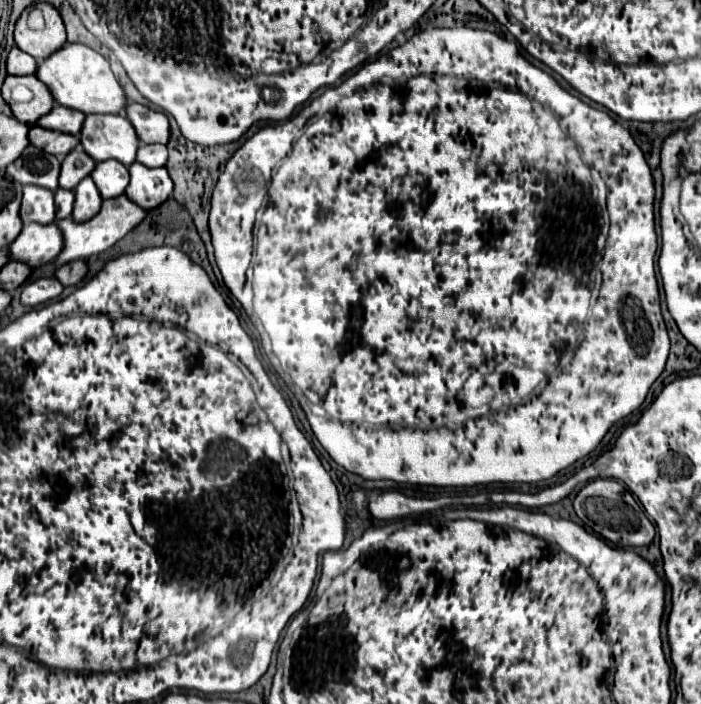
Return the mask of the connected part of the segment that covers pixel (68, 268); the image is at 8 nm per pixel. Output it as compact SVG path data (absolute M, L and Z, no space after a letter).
M74 260L74 262L68 262L68 264L60 266L60 268L56 268L54 276L64 286L72 286L72 284L78 284L86 276L86 272L88 272L86 262L84 260Z

